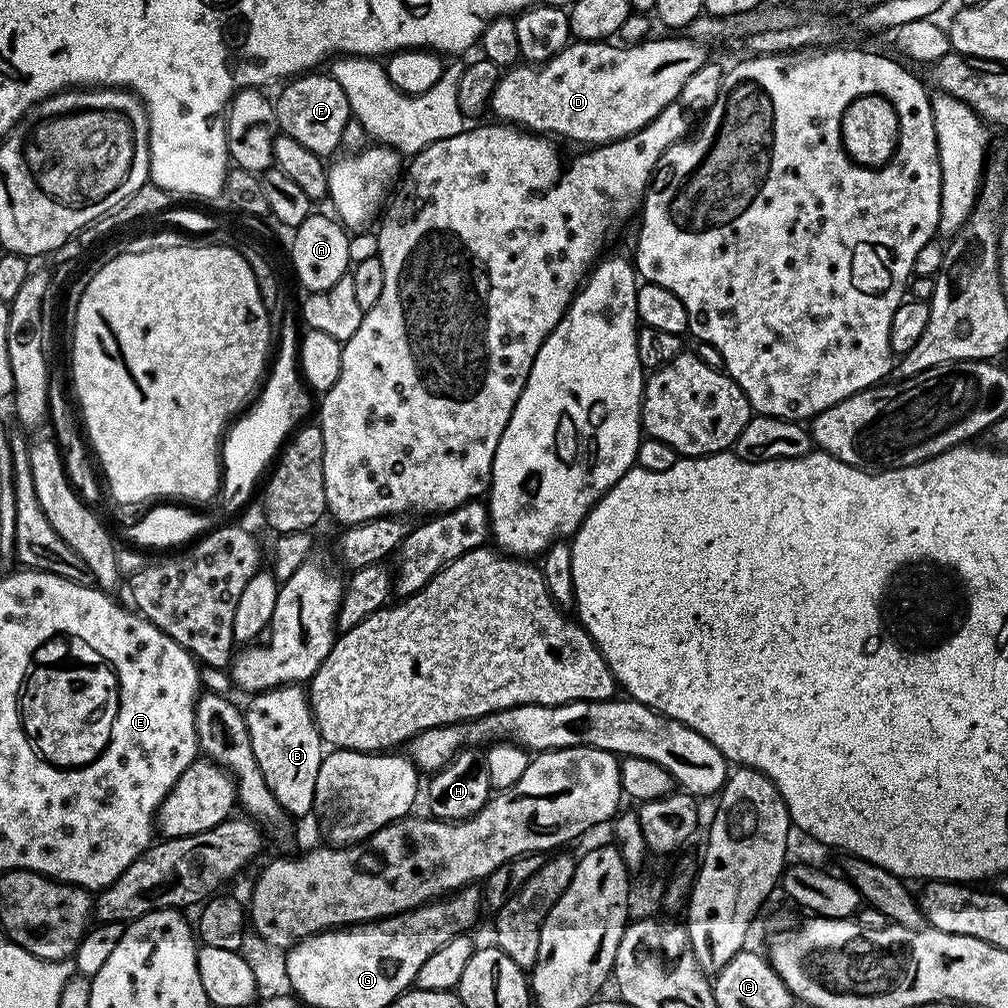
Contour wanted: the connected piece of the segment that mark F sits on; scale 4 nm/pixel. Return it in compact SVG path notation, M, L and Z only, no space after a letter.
M301 74L283 85L285 88L281 90L280 97L274 100L276 122L283 135L302 142L306 150L314 150L314 154L321 158L328 158L332 151L339 149L342 142L342 130L350 117L348 99L334 77L330 74L316 75L320 74Z

